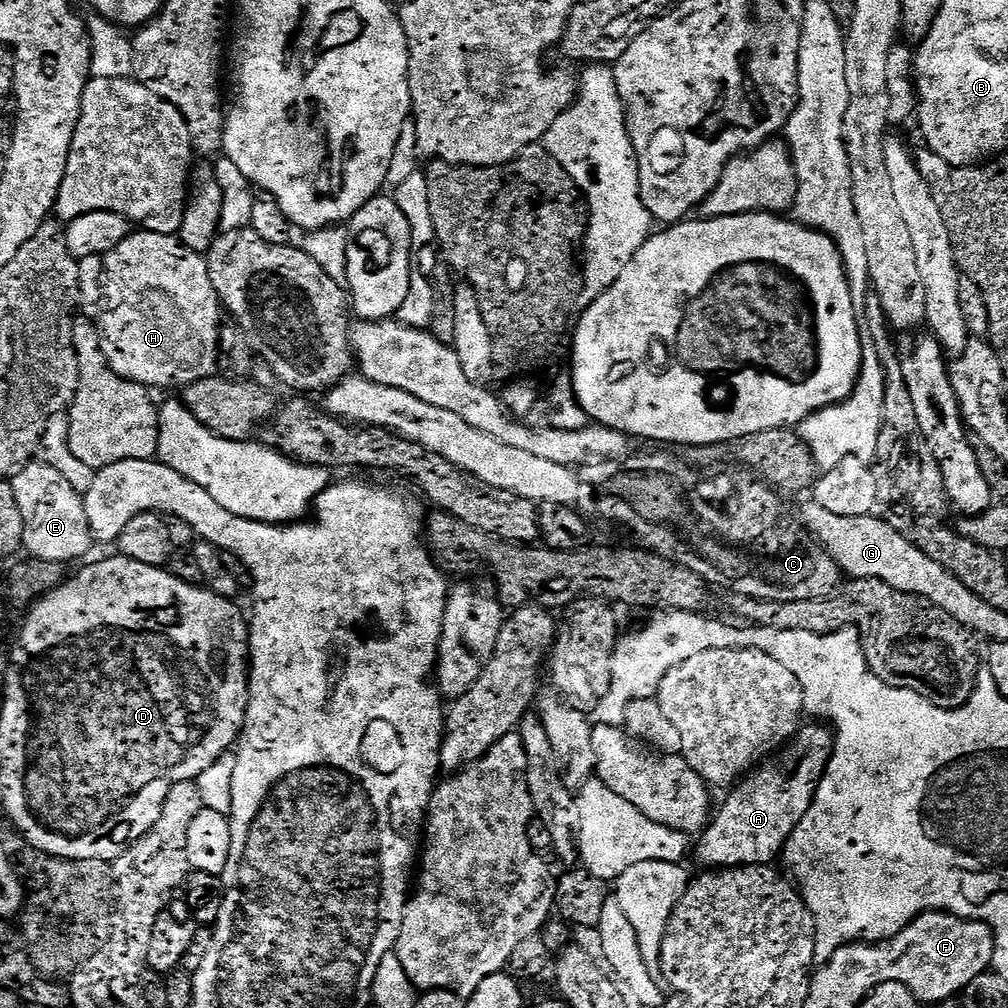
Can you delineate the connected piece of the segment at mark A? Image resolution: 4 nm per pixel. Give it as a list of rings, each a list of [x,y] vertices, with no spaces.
[[[812,722],[809,728],[808,725],[801,727],[789,743],[771,753],[766,762],[761,763],[755,771],[745,775],[729,791],[733,792],[725,798],[724,805],[717,812],[715,809],[714,815],[699,833],[700,841],[697,844],[695,841],[694,856],[696,852],[697,858],[705,864],[703,867],[708,870],[745,868],[746,866],[768,866],[776,862],[772,860],[779,861],[790,834],[796,829],[798,822],[802,822],[806,810],[812,805],[816,785],[819,784],[821,776],[824,775],[824,767],[832,757],[833,739],[833,733],[827,727]]]

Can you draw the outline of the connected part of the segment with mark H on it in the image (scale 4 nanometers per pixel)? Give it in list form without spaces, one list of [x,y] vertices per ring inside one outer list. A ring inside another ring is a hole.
[[[132,230],[129,231],[125,240],[118,242],[118,246],[114,246],[112,250],[107,252],[102,258],[103,308],[104,313],[101,314],[100,318],[98,317],[100,345],[102,346],[102,354],[106,358],[108,365],[114,370],[114,374],[118,374],[130,382],[138,382],[142,387],[149,390],[157,390],[156,388],[177,388],[177,390],[183,390],[194,382],[206,379],[207,376],[217,375],[216,354],[221,349],[222,327],[220,328],[220,316],[222,317],[222,305],[216,297],[214,286],[210,282],[207,259],[201,253],[192,252],[189,248],[184,247],[176,236]]]

